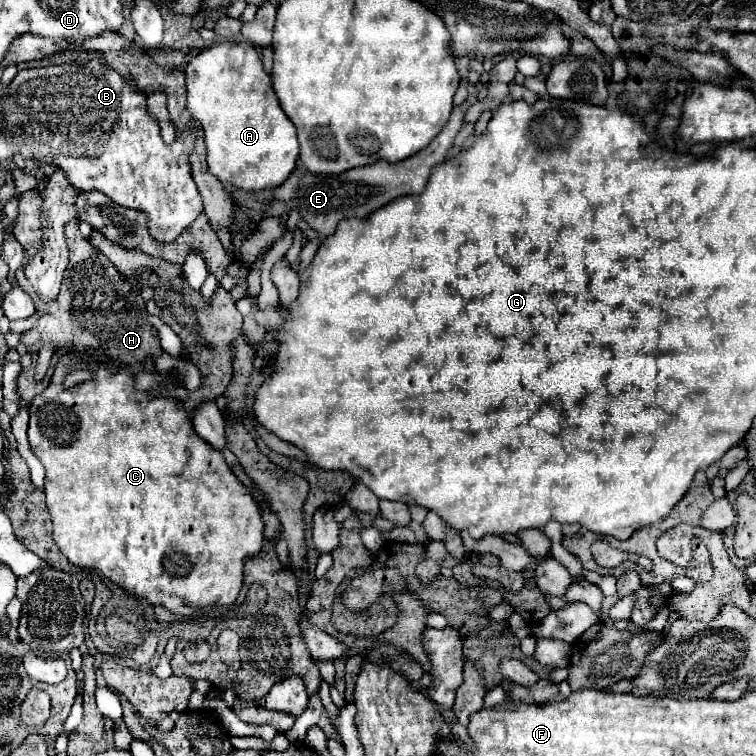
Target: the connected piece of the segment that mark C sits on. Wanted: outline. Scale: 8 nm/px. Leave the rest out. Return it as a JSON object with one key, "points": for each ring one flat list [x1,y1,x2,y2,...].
{"points":[[66,355,58,361,58,367,52,375,50,385,44,389,44,393,36,395,30,403,30,427,28,437,34,455,40,459,40,463,46,469,44,479,44,493,46,493,46,507,52,519,52,539,58,545,58,549,66,555,66,559,72,565,80,567,94,567,100,569,112,583,122,587,124,591,132,593,140,601,146,601,148,605,156,607,162,605,168,611,184,617,196,615,198,607,206,605,232,605,242,589,242,577,244,577,244,561,248,557,256,557,262,549,264,541,264,521,260,517,260,509,256,501,252,499,252,493,244,483,238,481,238,477,230,471,230,467,224,463,224,457,218,449,208,445,204,439,196,435,192,429,190,415,184,411,182,403,174,397,148,397,146,391,138,391,134,387,134,375,122,367,108,365,100,361,100,367,94,369,94,379,86,381,82,385,76,385,72,389,64,387,64,379,72,369,84,367,78,357]]}

